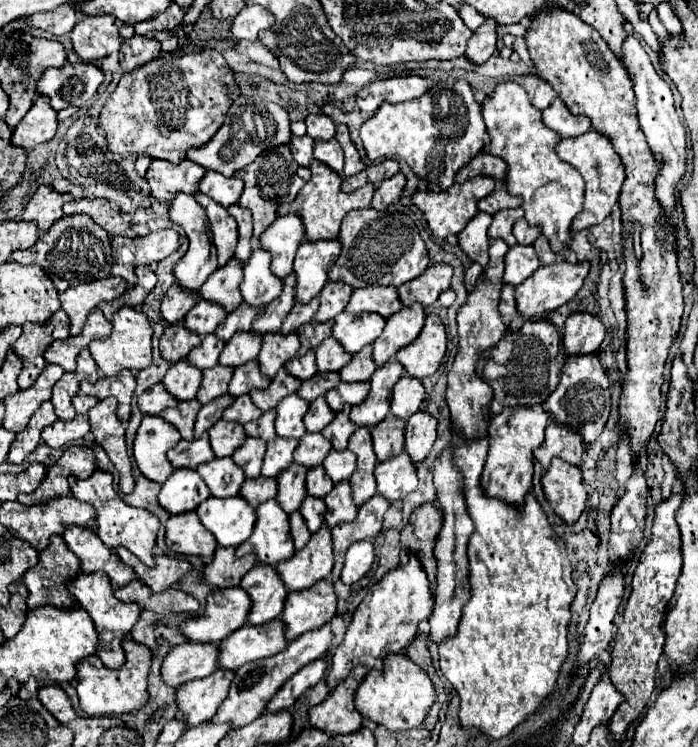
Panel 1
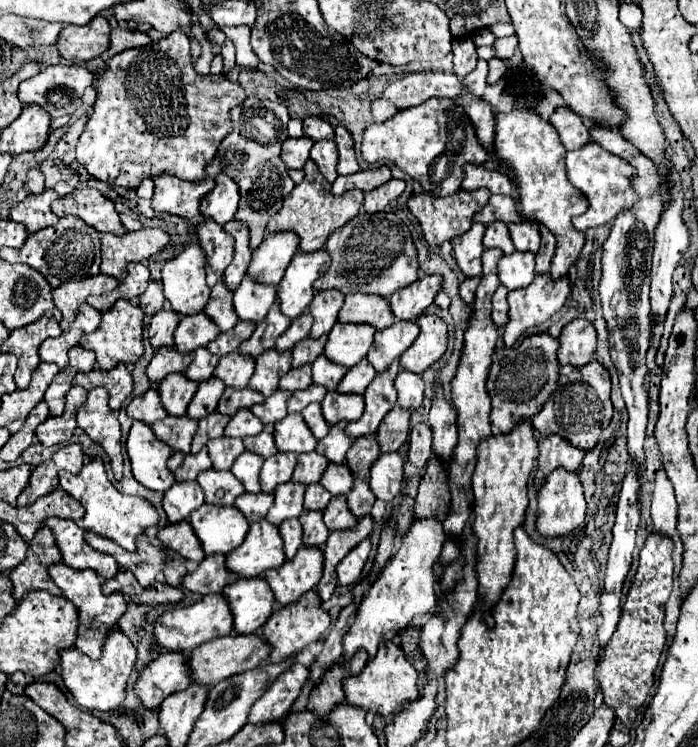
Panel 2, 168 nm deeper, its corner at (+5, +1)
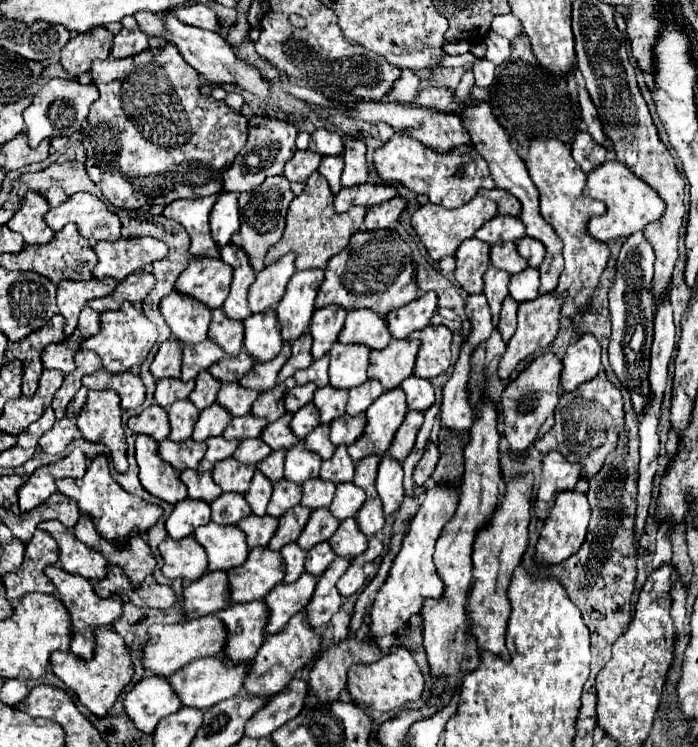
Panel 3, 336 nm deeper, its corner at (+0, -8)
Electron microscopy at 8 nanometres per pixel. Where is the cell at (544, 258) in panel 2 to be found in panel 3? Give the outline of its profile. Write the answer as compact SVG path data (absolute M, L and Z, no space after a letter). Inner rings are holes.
M468 69L468 71L464 73L464 77L462 77L458 89L456 89L456 101L458 101L460 105L464 105L464 109L460 111L462 121L464 121L464 127L468 129L468 133L470 133L470 137L472 137L472 141L474 141L476 151L478 151L478 153L484 157L484 161L488 163L490 173L492 173L492 179L496 181L496 187L498 187L498 189L504 189L504 191L508 191L508 193L512 193L512 195L522 203L522 215L520 215L519 218L525 225L526 235L528 235L528 237L534 237L534 239L538 239L538 241L544 243L544 247L546 247L546 257L544 257L544 261L542 261L542 265L540 265L540 269L538 269L538 271L540 271L540 293L552 293L552 291L556 289L558 277L560 277L560 273L562 273L562 269L564 269L562 239L556 235L554 227L552 227L550 223L546 223L544 217L540 215L538 191L536 191L532 179L524 179L524 171L526 171L524 161L518 157L518 153L514 151L514 147L512 147L512 143L510 143L510 139L508 139L508 135L506 135L506 131L504 131L504 129L500 127L500 123L496 121L496 117L494 117L494 113L492 113L492 107L490 107L488 103L480 103L480 105L470 105L470 103L466 103L466 97L468 97L468 91L470 91L472 85L474 85L474 75L472 75L472 71Z

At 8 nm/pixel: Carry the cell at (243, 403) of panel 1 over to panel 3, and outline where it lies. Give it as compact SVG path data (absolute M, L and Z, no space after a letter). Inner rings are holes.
M260 437L244 439L244 441L240 441L240 445L238 445L236 453L234 453L234 459L244 463L244 465L256 465L256 463L264 461L270 455L270 451L272 449Z

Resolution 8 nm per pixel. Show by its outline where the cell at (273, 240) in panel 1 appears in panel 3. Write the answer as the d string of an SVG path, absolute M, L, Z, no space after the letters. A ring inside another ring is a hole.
M288 253L276 263L264 267L260 275L256 275L256 281L252 283L248 291L248 307L252 313L260 313L264 309L272 309L280 303L286 291L286 283L290 281L294 269L296 255Z

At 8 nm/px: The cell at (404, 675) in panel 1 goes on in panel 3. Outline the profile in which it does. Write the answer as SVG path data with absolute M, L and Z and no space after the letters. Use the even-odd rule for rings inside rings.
M394 645L388 655L384 655L380 661L370 665L354 665L348 671L348 691L352 695L352 701L364 709L376 709L376 711L392 711L398 707L412 705L420 699L424 691L424 677L420 673L418 663L414 661L412 653L406 647Z

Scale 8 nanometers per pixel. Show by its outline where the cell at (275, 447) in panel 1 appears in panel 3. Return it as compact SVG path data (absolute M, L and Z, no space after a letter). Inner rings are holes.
M282 479L280 483L274 485L274 493L268 503L268 515L280 519L288 509L298 505L300 499L302 499L302 489L296 483L288 483L286 479Z

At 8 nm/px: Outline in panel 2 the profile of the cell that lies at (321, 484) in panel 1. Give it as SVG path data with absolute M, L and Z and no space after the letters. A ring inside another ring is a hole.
M319 482L305 486L305 510L325 510L329 500L331 500L331 494L323 490Z

